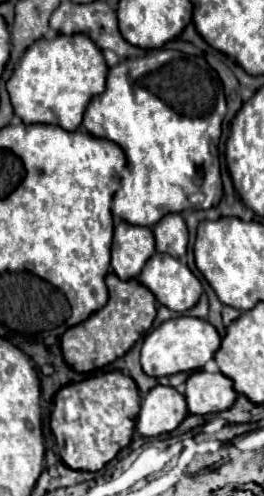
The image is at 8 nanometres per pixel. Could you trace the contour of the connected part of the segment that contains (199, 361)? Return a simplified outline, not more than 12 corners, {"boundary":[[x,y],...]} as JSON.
{"boundary":[[175,317],[145,335],[143,371],[201,369],[221,337],[209,321]]}

